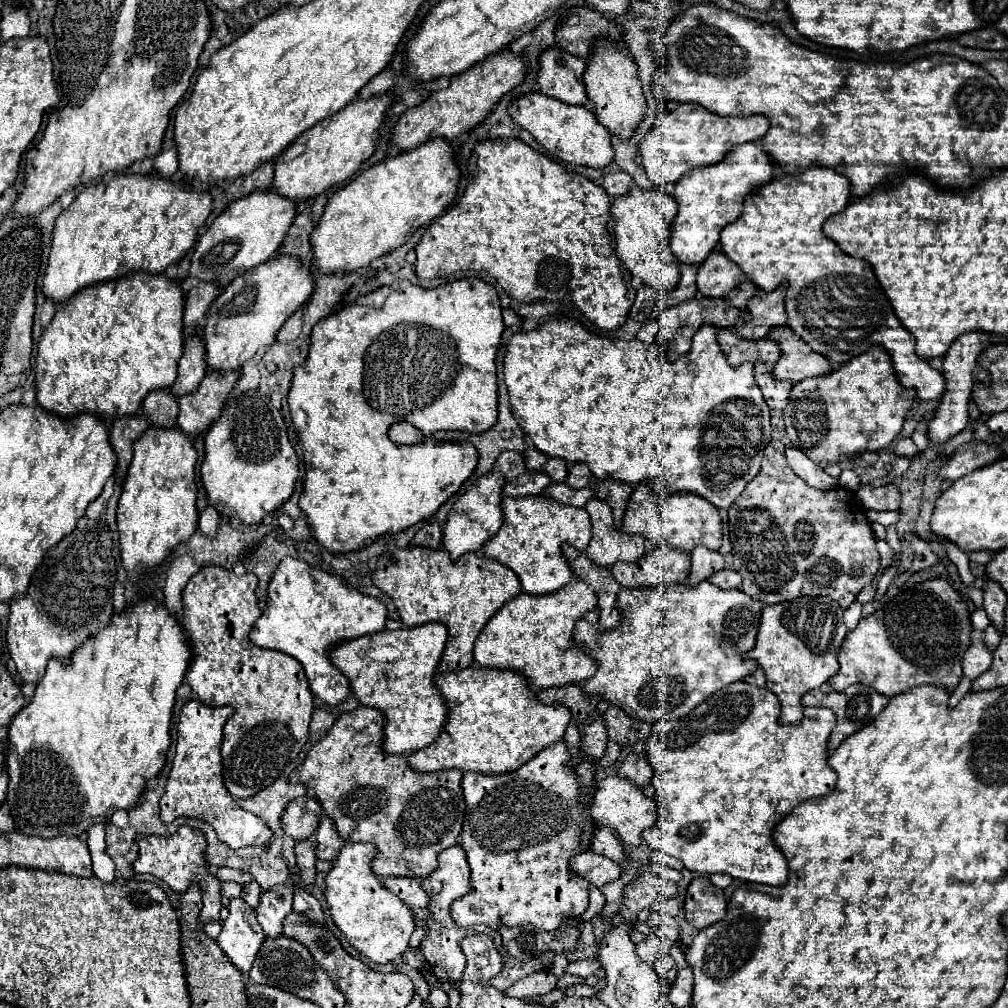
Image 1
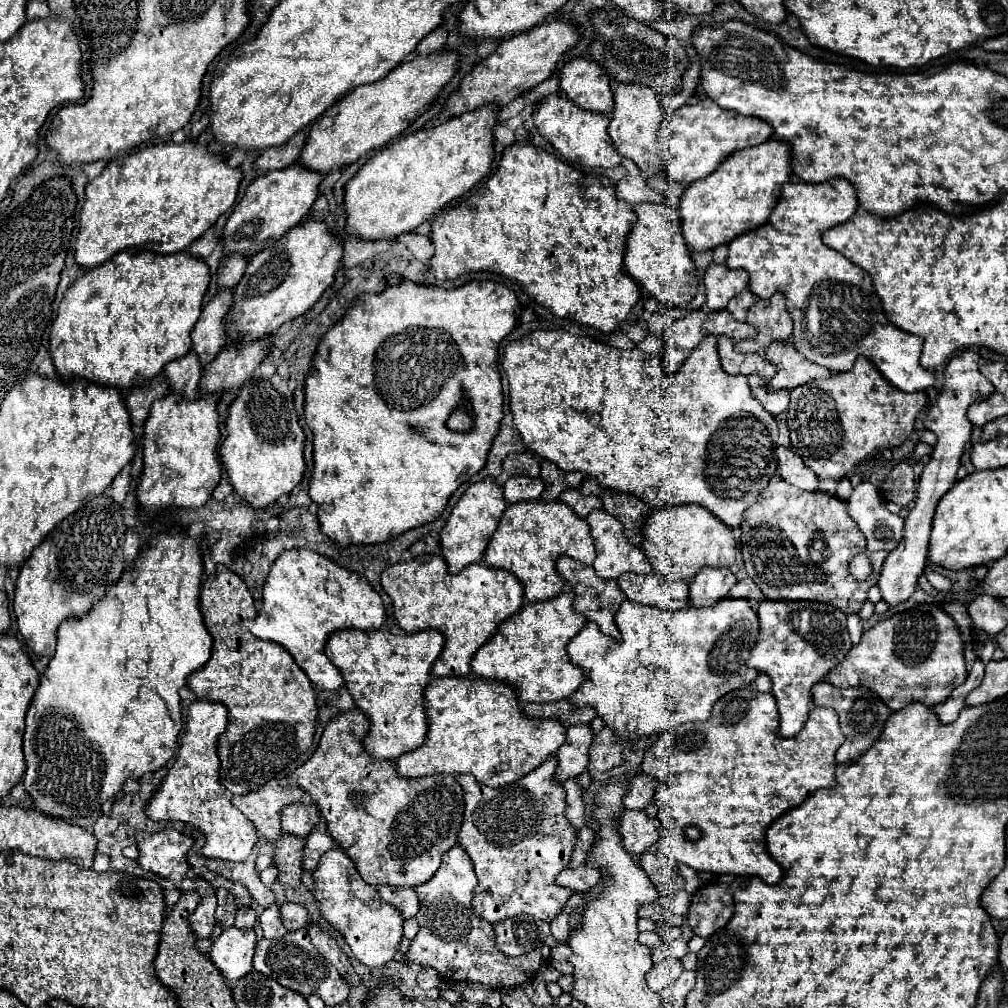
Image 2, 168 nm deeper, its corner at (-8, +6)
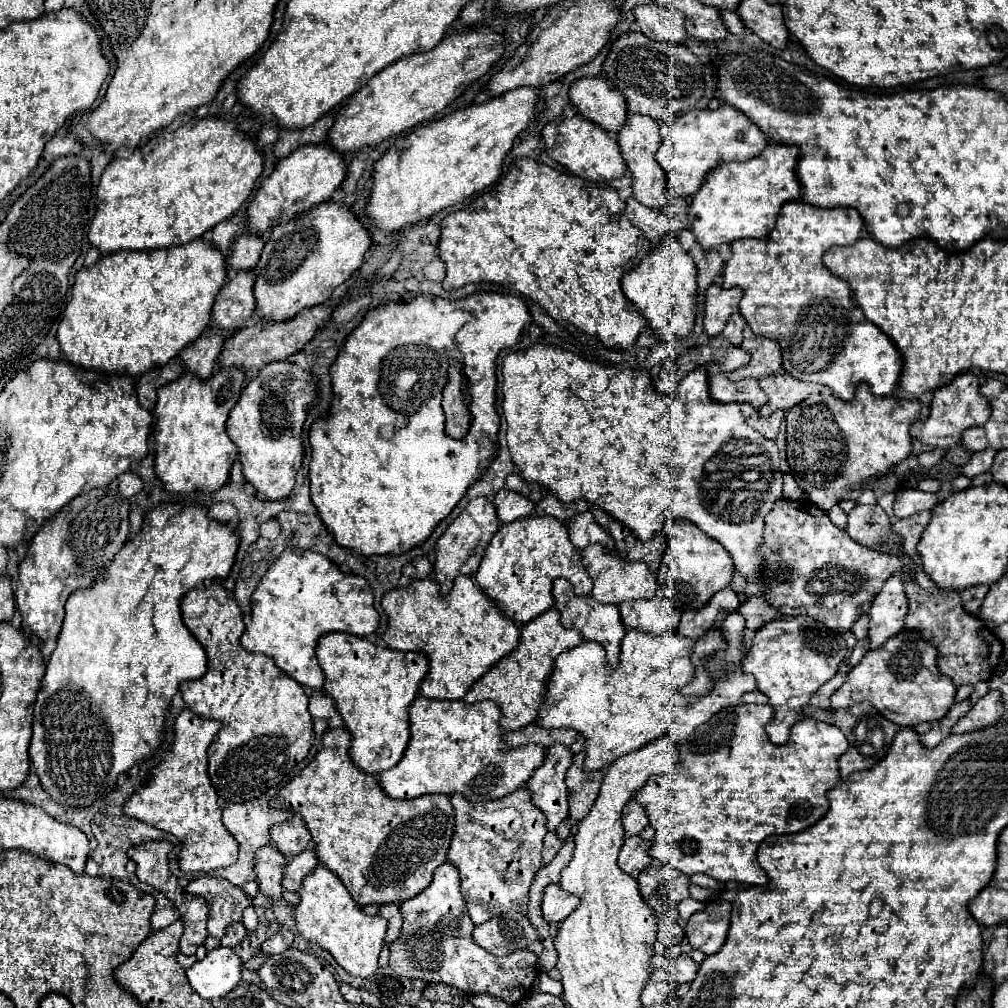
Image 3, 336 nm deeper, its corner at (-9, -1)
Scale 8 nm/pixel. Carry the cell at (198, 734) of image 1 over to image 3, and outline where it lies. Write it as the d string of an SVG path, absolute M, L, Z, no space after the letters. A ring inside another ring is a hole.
M184 710L176 718L176 724L174 724L174 742L170 750L162 756L162 762L152 770L152 780L146 786L142 786L138 792L134 792L134 796L124 806L124 812L128 816L136 816L138 820L154 828L170 832L182 842L182 852L180 852L182 872L208 872L208 870L230 866L236 862L238 852L240 852L238 840L222 824L222 810L218 806L218 794L208 776L208 746L220 728L222 728L220 720L196 716L192 710Z

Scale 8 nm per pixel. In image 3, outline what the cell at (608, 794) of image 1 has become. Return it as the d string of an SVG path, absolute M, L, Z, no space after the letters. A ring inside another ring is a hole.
M630 836L624 840L622 848L620 848L620 856L618 856L618 866L630 874L630 876L638 876L648 864L650 864L650 850L652 842L640 838L640 836Z

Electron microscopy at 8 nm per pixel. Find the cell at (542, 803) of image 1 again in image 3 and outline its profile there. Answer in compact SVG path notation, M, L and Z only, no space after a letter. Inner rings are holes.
M520 788L498 800L470 802L452 794L456 834L448 850L448 862L460 870L460 888L474 924L484 924L502 912L528 912L528 890L542 866L542 842L546 816L530 800L530 790Z

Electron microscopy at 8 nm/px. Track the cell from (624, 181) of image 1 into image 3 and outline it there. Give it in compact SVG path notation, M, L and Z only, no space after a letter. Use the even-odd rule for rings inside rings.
M630 198L626 202L626 208L624 208L624 216L636 224L644 234L646 238L652 242L652 244L658 244L664 236L668 234L678 234L684 224L674 216L668 216L664 214L662 210L654 210L654 208L648 208L644 204L640 204L636 198Z

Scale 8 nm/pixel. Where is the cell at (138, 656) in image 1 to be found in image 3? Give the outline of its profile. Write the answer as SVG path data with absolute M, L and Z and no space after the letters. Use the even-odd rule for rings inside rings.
M160 504L144 516L142 530L134 538L128 538L124 548L118 552L118 558L114 558L112 564L106 568L106 574L92 588L82 590L82 592L74 592L68 598L66 618L64 618L64 626L62 626L60 636L58 636L58 646L50 656L50 664L46 666L46 674L40 682L38 698L34 704L34 724L32 724L34 734L32 734L30 750L28 750L30 762L36 768L36 776L40 778L40 786L50 794L50 798L54 802L64 804L64 808L88 808L96 800L104 798L106 790L116 786L118 776L126 774L132 766L146 762L152 756L156 756L156 752L164 740L164 720L166 720L164 714L170 708L170 702L172 702L174 694L178 692L180 682L196 680L208 670L206 652L204 652L202 644L192 636L192 632L186 628L186 624L182 620L182 610L180 610L182 596L206 580L226 578L232 564L234 564L236 548L238 548L236 532L224 524L218 524L216 520L210 520L208 512L204 508L182 506L182 504Z

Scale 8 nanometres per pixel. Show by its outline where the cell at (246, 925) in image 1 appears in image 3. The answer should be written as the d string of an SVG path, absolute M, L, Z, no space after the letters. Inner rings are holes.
M218 946L186 970L192 988L206 1000L216 1000L234 990L242 978L242 958L230 946Z

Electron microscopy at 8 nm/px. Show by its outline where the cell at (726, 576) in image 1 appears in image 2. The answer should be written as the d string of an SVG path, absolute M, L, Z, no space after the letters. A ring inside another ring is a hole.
M747 577L743 581L737 581L737 585L731 589L729 593L733 599L749 599L751 605L759 603L759 601L765 601L765 595L761 593L761 589Z

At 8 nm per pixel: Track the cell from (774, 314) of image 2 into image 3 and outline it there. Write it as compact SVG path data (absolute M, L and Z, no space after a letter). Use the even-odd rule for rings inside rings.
M750 326L744 328L744 342L740 344L746 348L752 358L746 366L734 370L728 374L730 380L742 380L742 378L762 378L768 374L776 374L782 370L782 350L778 340L770 340L764 336L758 336L750 330Z

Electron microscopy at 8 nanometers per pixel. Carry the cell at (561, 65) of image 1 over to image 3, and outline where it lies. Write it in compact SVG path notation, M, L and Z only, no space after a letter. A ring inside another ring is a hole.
M600 76L578 78L568 96L584 118L600 124L606 132L618 132L624 126L626 100L610 80Z

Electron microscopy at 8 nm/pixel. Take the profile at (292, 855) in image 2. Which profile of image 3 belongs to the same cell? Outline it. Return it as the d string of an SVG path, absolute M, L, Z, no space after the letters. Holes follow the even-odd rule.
M264 846L256 856L256 880L260 892L268 898L280 900L282 898L282 876L288 860L276 848Z

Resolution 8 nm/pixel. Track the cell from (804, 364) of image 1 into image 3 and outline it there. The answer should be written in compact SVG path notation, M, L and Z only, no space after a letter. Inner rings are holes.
M770 374L760 378L762 390L768 394L768 402L760 408L762 416L772 414L776 408L792 408L794 404L800 404L806 400L806 396L814 392L822 392L822 384L812 384L812 382L800 382L792 374Z

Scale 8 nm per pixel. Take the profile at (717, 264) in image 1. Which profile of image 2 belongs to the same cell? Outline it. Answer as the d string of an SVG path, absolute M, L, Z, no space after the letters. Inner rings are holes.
M709 265L705 273L705 293L707 293L707 307L711 311L723 311L735 295L747 289L747 273L743 269L731 271L725 265Z

